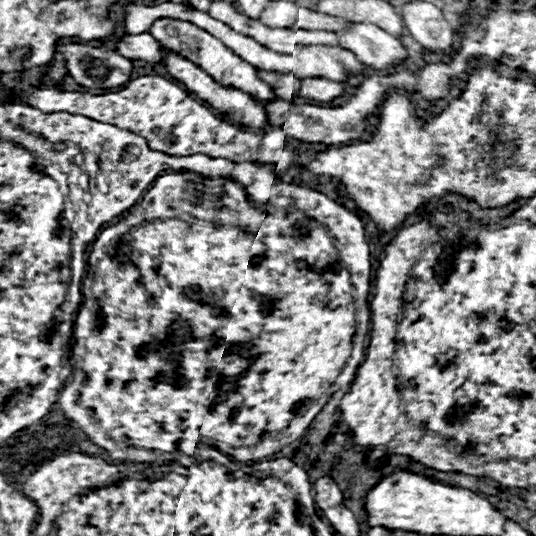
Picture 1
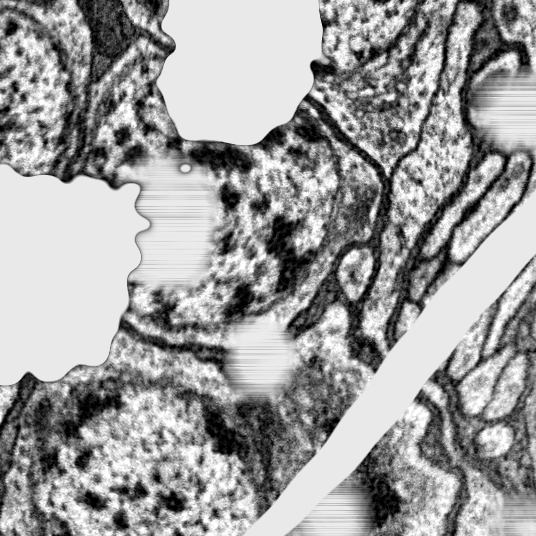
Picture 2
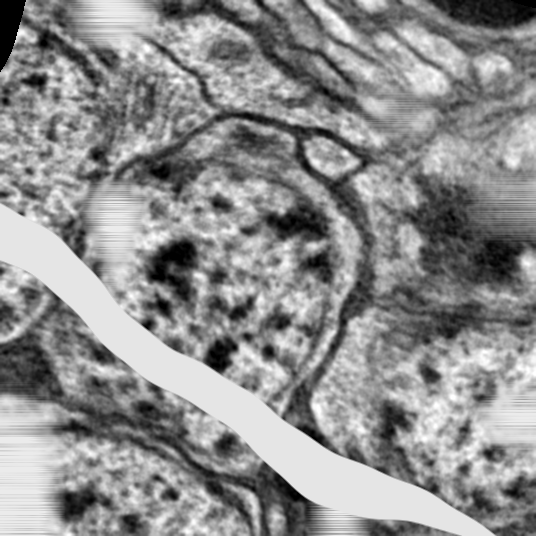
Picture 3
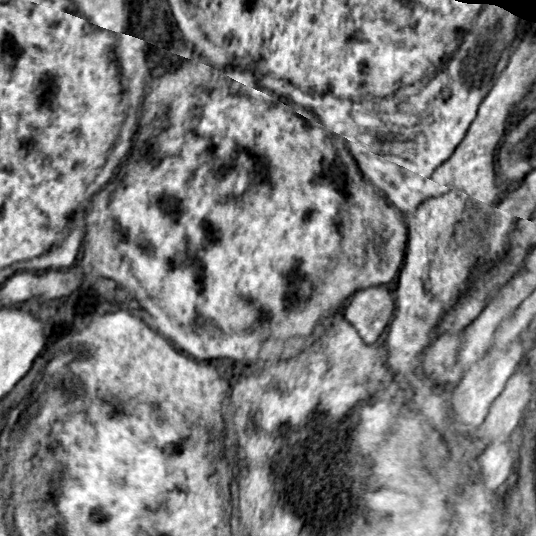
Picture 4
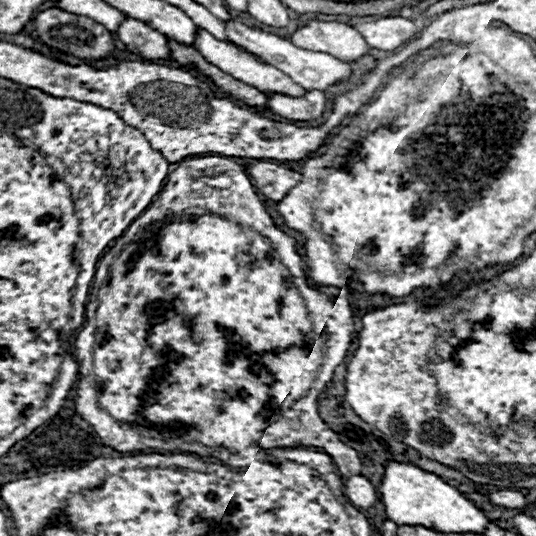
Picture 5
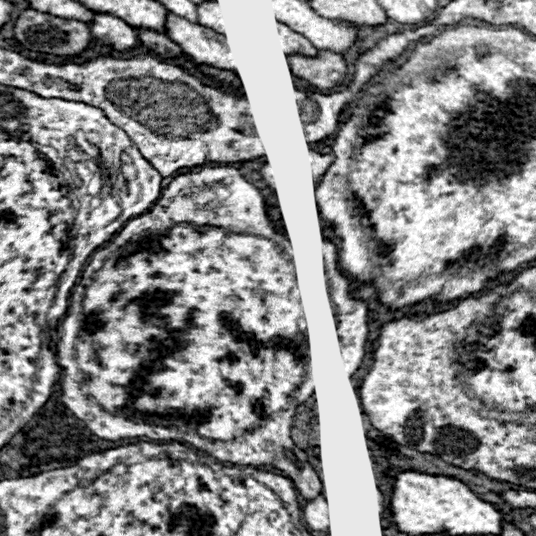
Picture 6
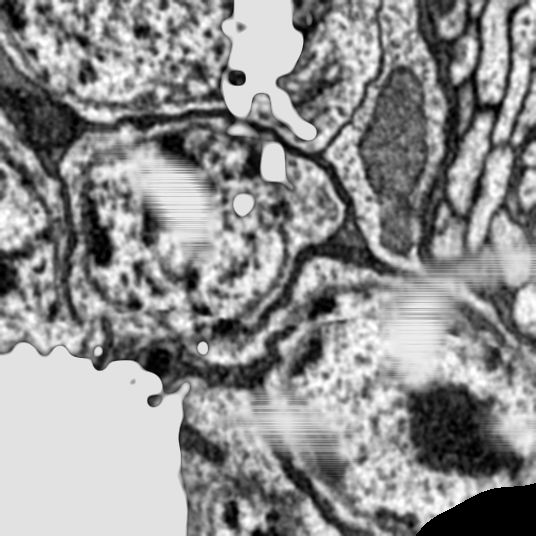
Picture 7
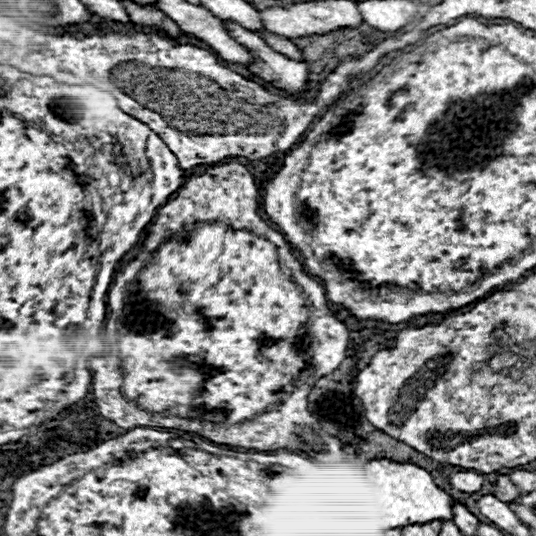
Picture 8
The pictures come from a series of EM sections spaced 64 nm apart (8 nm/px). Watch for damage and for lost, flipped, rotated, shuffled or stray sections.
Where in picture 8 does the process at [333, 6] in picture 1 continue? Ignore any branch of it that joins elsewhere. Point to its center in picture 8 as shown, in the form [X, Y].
[315, 18]

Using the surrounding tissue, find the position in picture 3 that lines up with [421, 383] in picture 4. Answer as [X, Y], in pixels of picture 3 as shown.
[399, 119]

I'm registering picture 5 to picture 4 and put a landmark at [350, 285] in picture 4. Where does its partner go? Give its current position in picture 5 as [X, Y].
[248, 198]

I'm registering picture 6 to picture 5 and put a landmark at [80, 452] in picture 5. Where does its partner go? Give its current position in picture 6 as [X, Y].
[70, 449]

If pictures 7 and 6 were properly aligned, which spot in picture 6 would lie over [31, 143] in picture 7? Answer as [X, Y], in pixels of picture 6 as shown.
[77, 457]

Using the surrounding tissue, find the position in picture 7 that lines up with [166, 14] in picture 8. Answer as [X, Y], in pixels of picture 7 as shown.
[477, 109]

